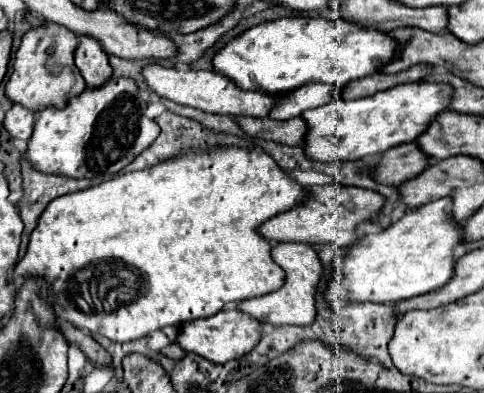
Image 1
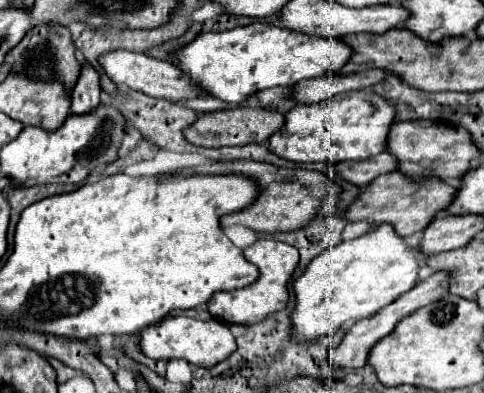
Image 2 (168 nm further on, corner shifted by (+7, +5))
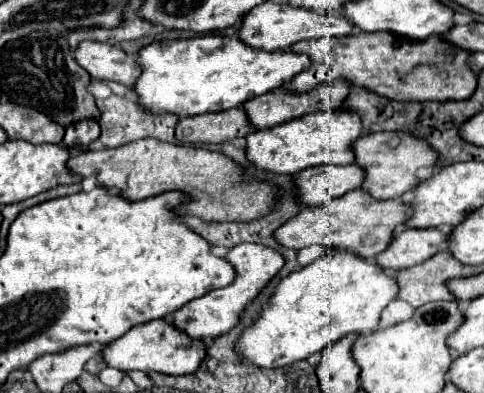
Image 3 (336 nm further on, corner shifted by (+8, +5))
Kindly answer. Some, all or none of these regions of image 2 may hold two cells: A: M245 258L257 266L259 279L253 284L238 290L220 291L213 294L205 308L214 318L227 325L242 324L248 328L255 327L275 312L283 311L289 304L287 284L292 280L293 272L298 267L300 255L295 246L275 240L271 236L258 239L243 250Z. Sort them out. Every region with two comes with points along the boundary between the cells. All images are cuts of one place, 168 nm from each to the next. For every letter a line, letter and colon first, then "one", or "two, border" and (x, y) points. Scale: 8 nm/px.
A: one

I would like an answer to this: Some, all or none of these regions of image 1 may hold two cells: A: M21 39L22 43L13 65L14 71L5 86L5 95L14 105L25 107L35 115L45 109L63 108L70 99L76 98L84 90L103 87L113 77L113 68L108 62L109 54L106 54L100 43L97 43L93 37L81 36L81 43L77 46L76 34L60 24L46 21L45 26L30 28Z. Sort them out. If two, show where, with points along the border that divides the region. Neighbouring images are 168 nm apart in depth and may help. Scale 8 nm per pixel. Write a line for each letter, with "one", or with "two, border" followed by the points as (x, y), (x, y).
A: two, border (77, 46), (73, 50), (73, 62), (87, 88)

